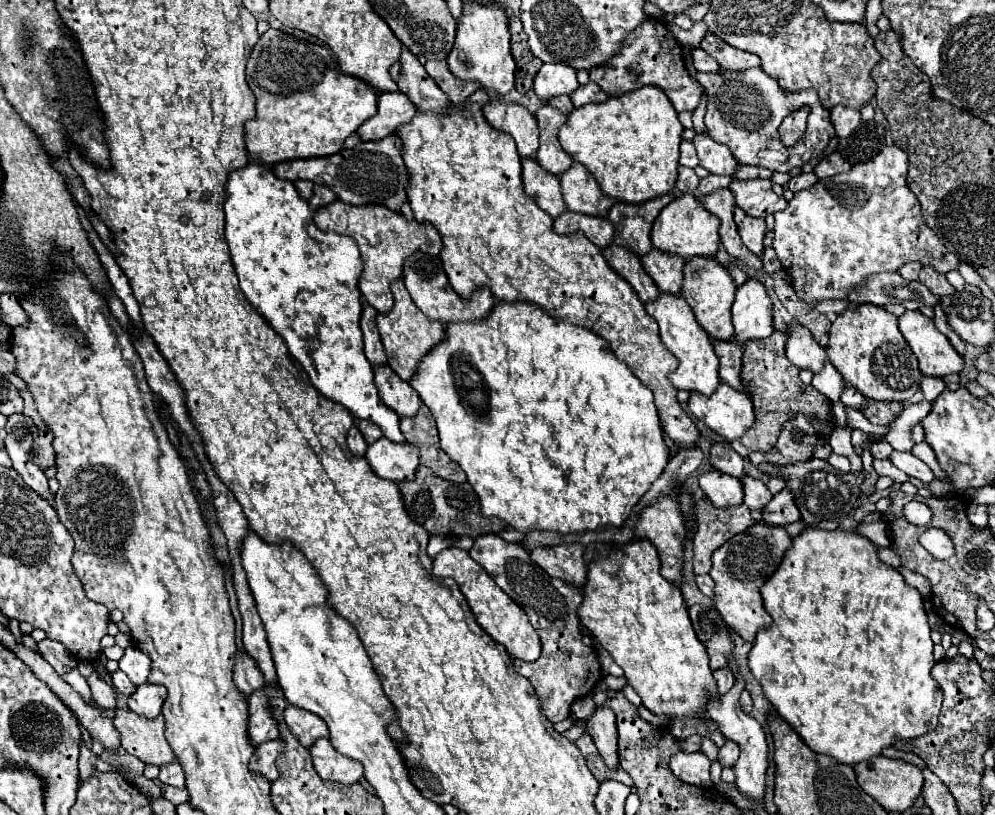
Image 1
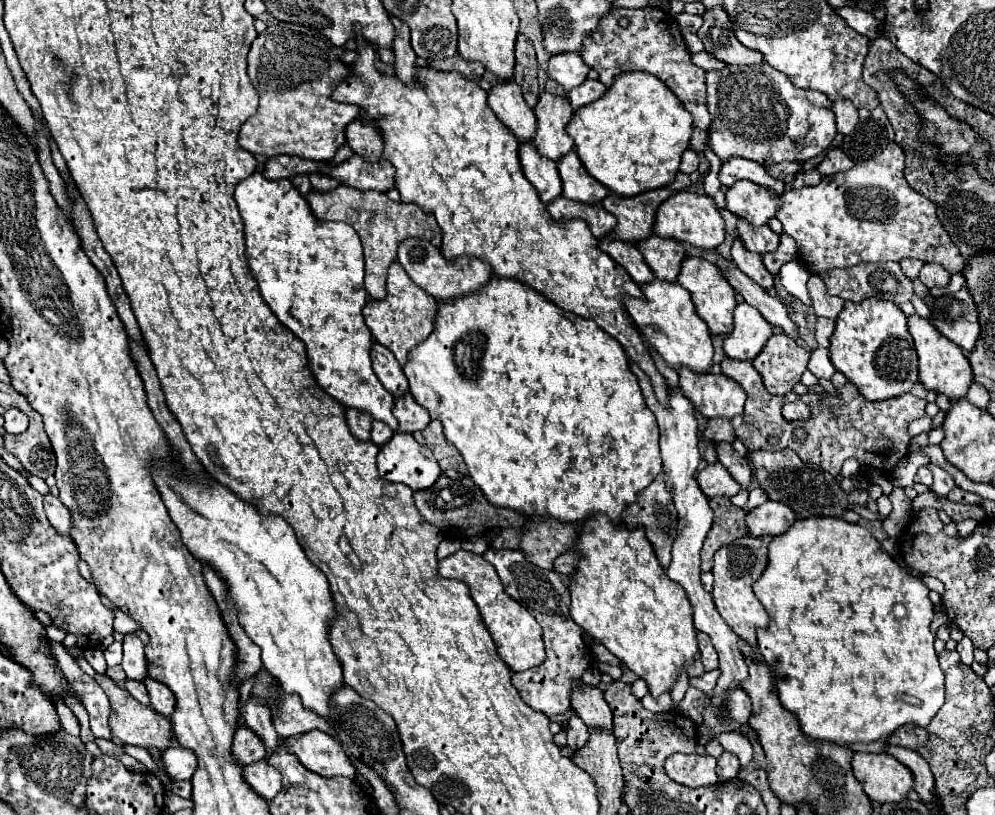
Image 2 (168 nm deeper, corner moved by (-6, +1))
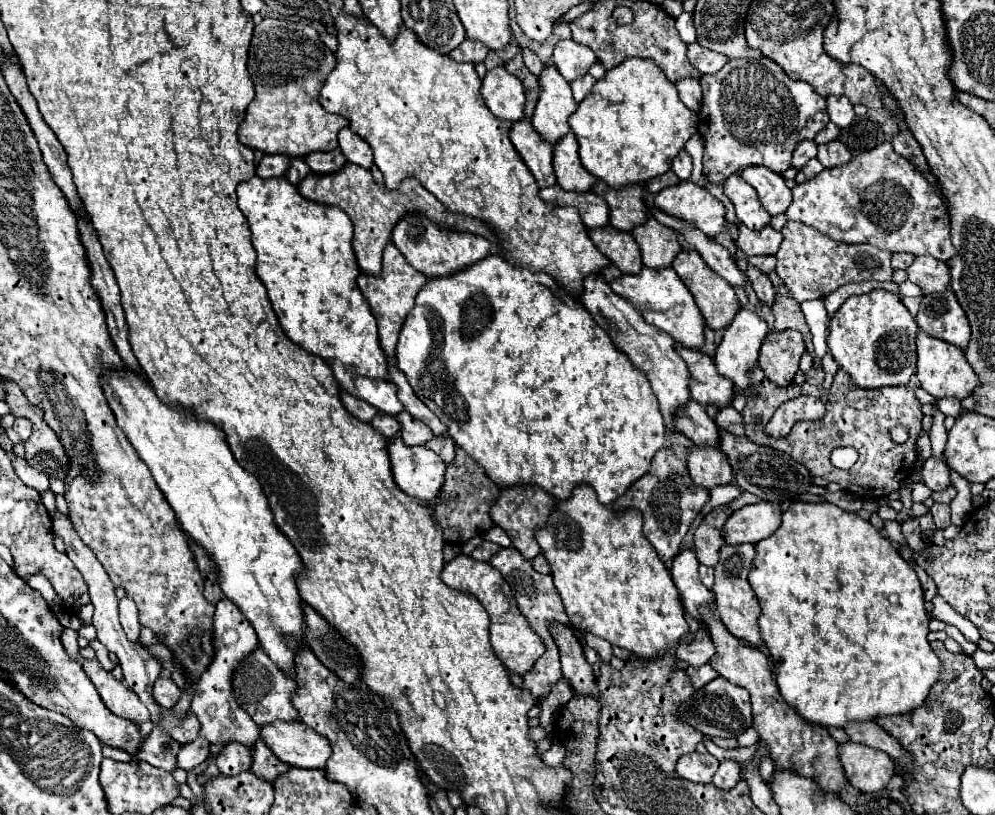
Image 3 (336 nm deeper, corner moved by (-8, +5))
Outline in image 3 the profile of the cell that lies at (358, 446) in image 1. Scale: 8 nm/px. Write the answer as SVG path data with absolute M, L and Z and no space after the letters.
M341 392L341 402L361 422L371 422L371 418L377 414L377 410L371 404L367 404L367 402L363 402L363 400L347 394L347 392Z

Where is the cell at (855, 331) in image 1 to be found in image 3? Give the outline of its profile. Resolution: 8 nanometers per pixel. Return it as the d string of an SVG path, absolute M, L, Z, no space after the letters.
M871 290L863 296L849 296L835 312L829 324L827 346L835 362L861 388L905 386L915 374L917 354L915 336L919 326L897 294L887 290Z

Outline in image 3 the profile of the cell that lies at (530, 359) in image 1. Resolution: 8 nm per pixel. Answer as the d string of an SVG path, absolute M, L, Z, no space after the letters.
M491 254L485 260L465 268L447 278L429 280L415 298L415 308L407 314L403 330L399 334L397 344L397 366L407 374L407 380L415 394L431 408L431 412L449 428L451 438L459 448L463 448L501 488L509 488L515 484L537 486L557 500L569 500L575 486L589 484L603 504L611 504L625 490L645 476L651 470L651 460L665 446L665 426L661 422L661 414L657 414L657 398L653 398L649 380L641 374L629 358L611 342L607 332L591 318L585 306L571 296L567 296L551 276L533 274L527 268L517 268L509 264L503 256Z

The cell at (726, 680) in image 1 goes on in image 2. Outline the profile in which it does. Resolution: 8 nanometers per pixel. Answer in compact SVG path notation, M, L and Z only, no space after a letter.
M713 670L713 672L705 672L703 676L695 676L695 678L689 678L689 686L705 692L705 694L713 694L713 688L717 684L717 678L719 678L719 670Z

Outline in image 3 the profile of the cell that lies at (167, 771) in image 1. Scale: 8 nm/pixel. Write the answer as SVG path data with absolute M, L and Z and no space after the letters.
M195 738L193 742L181 746L177 756L177 766L189 772L197 768L201 762L205 762L207 756L209 756L209 742L205 742L205 738Z

